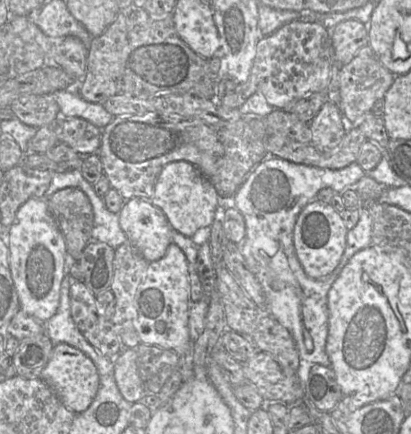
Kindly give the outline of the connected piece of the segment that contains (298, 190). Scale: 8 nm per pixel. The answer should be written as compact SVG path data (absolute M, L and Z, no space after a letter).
M268 156L251 171L236 191L231 203L240 211L245 220L245 237L236 245L264 291L265 310L291 333L300 360L326 367L331 365L325 349L328 334L328 292L345 265L338 268L333 275L321 279L312 279L307 276L295 253L293 229L301 210L316 199L316 194L320 189L329 187L336 193L341 193L345 188L354 188L363 176L365 176L365 171L357 162L341 169L328 169Z

